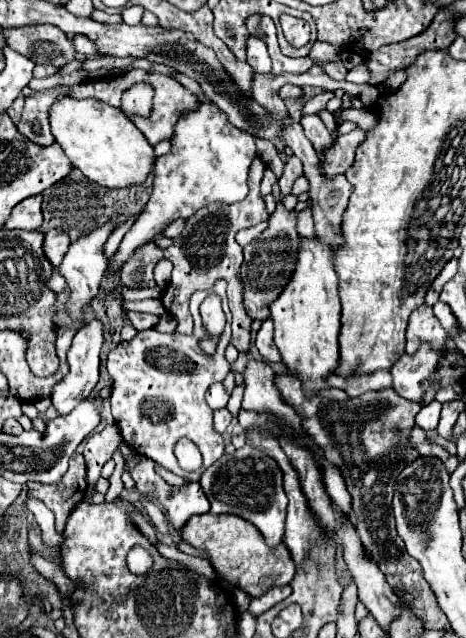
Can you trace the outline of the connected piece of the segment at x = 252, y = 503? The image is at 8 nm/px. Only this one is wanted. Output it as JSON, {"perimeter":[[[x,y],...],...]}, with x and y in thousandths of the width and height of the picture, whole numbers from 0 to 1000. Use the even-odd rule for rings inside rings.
{"perimeter":[[[526,697],[500,713],[483,710],[466,726],[440,735],[427,757],[453,788],[453,804],[496,804],[539,817],[564,835],[577,857],[590,857],[607,848],[616,776],[607,770],[607,741],[586,716],[543,704],[539,697]]]}

